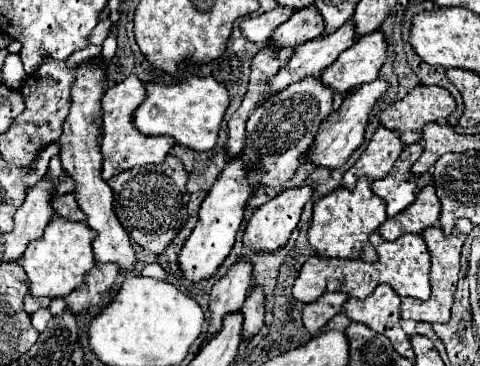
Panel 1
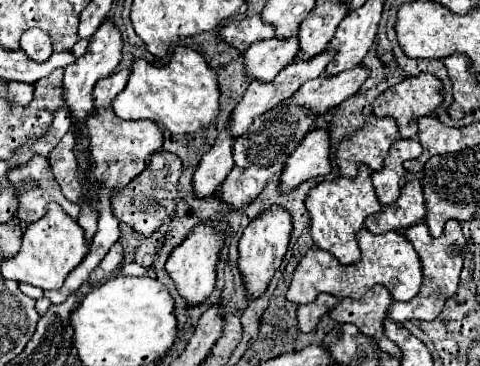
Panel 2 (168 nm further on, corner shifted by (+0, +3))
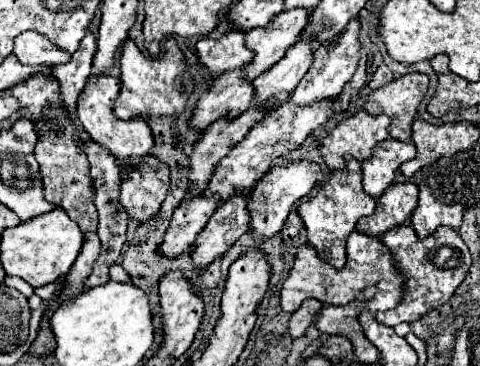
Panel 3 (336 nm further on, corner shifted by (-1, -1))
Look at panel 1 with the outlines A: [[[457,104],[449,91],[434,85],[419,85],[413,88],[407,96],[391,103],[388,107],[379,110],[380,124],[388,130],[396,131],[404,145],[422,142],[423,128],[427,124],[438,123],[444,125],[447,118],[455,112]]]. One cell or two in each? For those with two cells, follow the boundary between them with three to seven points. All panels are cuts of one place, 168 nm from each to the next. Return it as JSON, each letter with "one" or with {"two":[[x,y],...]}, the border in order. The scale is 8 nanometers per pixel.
{"A":"one"}

